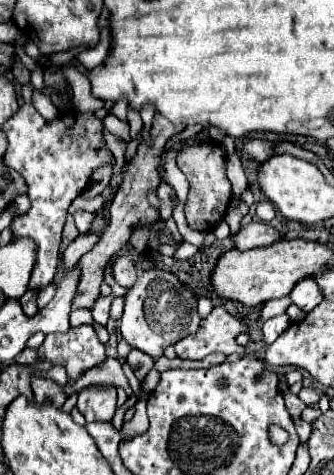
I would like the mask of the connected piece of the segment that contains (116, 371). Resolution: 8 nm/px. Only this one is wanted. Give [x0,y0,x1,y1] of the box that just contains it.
[64,357,133,397]

